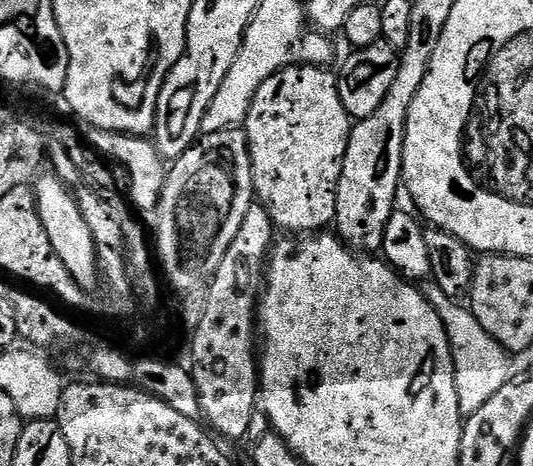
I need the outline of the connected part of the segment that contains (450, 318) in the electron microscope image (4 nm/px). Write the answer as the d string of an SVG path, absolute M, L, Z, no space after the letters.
M422 283L420 290L425 295L425 301L437 311L439 318L444 322L445 332L454 347L453 375L457 378L457 393L462 409L472 410L483 406L483 402L488 402L491 394L495 394L495 390L501 389L509 380L510 353L501 348L499 342L495 342L495 338L491 338L491 334L483 330L483 326L479 326L479 322L468 307L443 294L443 290L439 290L437 284Z

